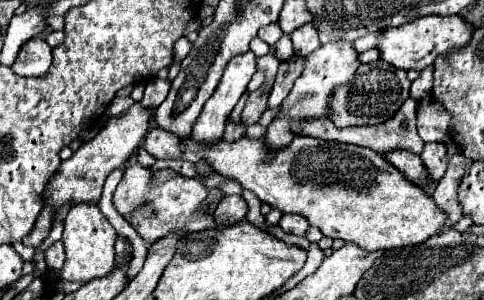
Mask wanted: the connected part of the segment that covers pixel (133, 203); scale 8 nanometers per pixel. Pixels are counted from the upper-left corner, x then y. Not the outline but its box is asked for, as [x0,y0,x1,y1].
[112,164,218,244]

